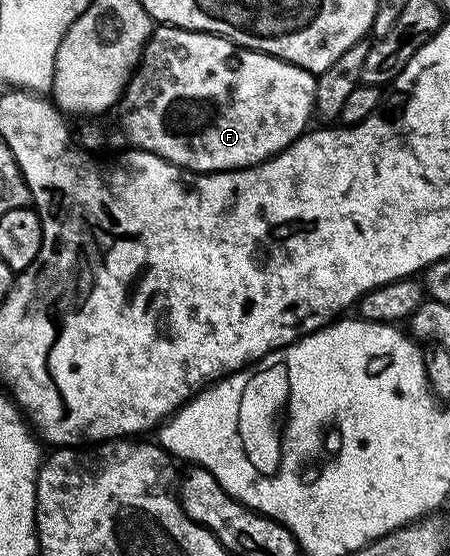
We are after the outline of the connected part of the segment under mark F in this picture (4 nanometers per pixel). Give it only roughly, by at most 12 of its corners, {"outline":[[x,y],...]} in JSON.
{"outline":[[156,26],[123,131],[190,172],[303,136],[316,76]]}

